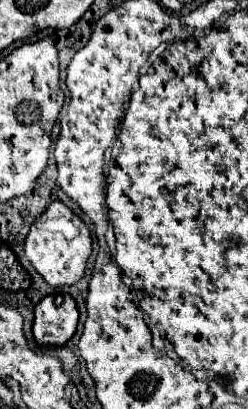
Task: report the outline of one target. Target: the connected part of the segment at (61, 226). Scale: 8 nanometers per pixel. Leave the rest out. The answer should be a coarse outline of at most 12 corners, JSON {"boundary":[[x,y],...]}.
{"boundary":[[54,201],[24,253],[48,285],[84,277],[92,235]]}

